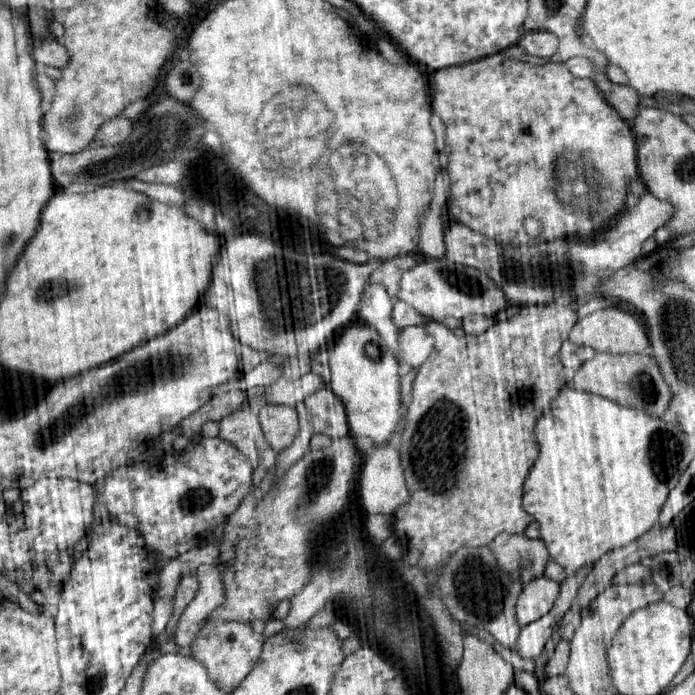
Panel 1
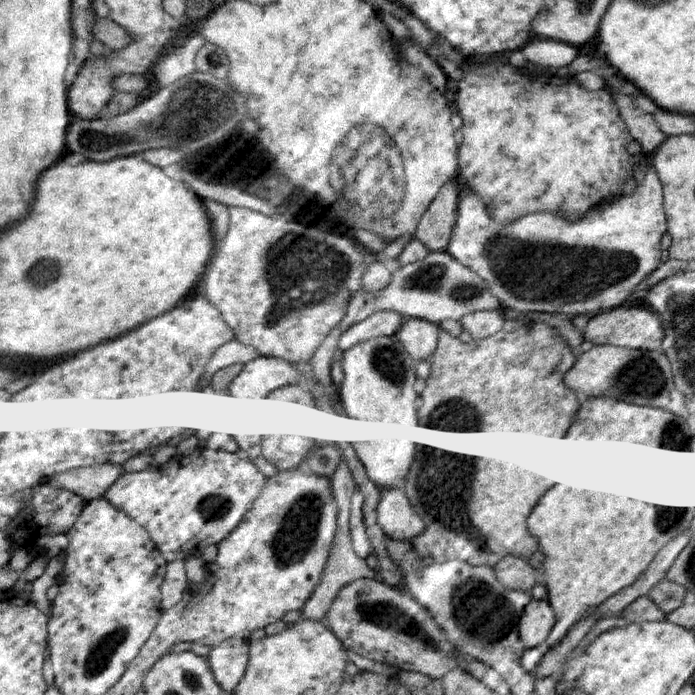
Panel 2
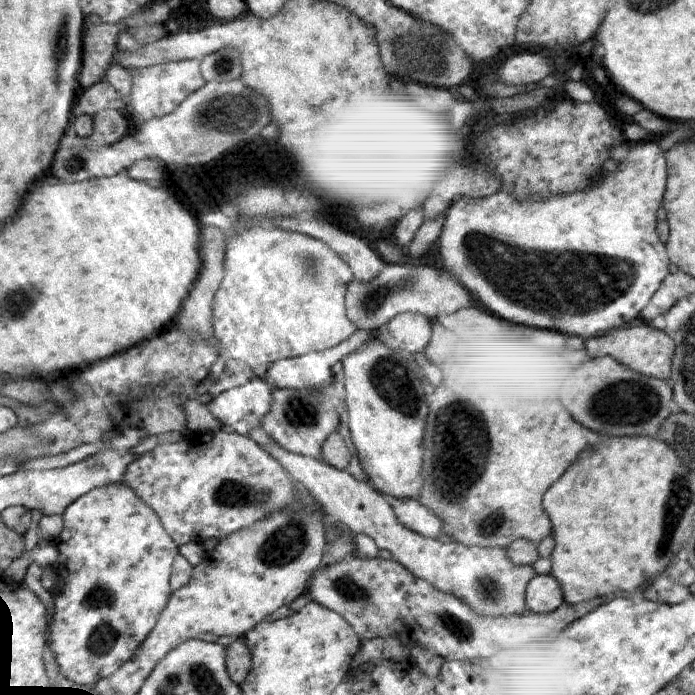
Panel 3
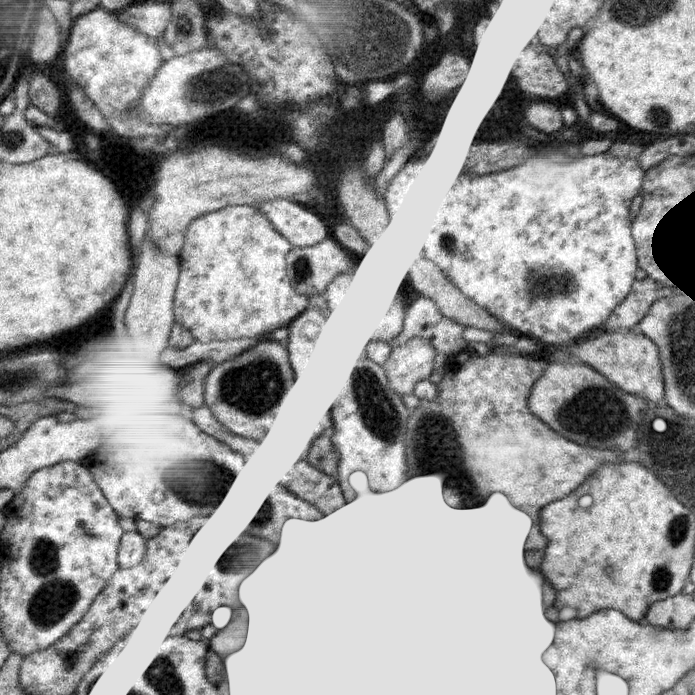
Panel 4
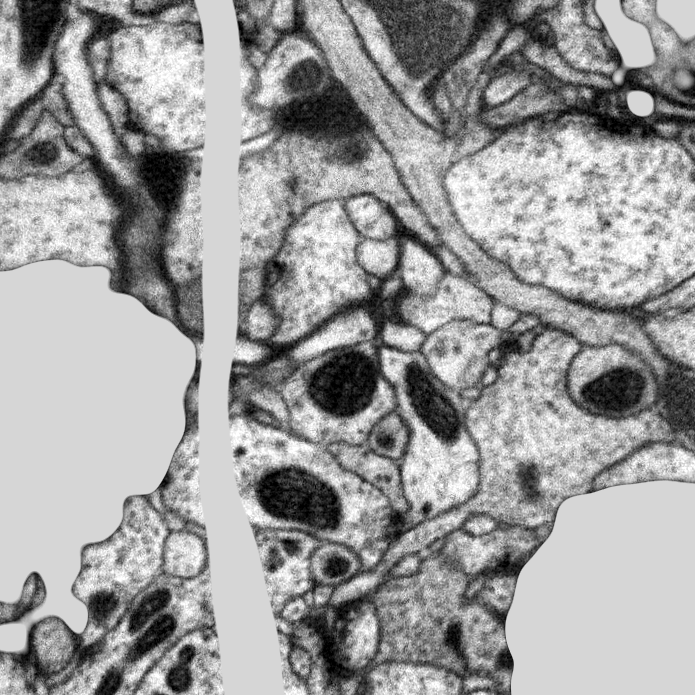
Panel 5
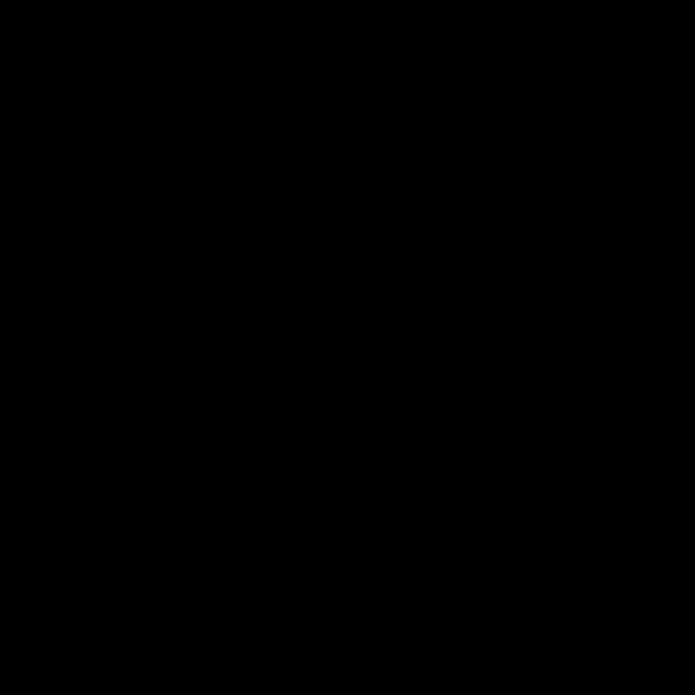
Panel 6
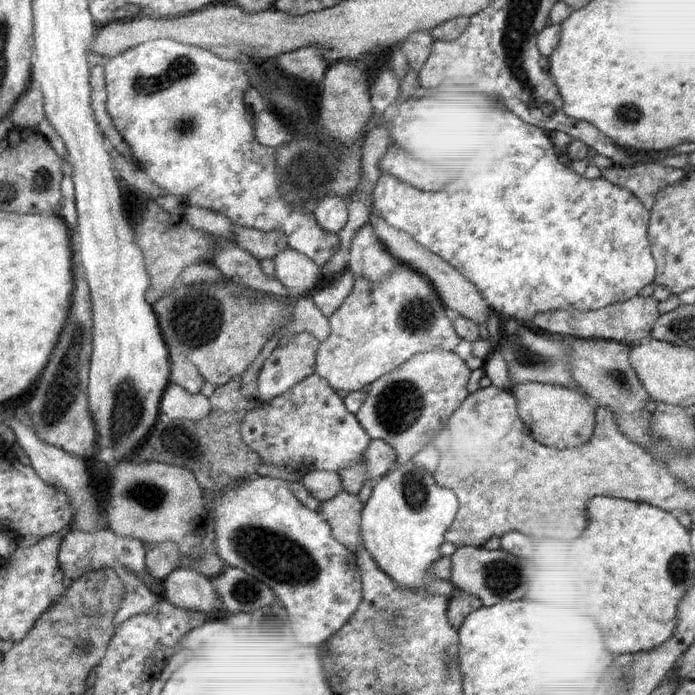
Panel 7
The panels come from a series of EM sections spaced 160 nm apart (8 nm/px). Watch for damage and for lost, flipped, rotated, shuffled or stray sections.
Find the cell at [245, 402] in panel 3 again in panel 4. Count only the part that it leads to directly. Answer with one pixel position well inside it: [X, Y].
[49, 442]

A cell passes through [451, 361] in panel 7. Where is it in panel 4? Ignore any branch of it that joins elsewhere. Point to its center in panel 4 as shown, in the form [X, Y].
[410, 363]

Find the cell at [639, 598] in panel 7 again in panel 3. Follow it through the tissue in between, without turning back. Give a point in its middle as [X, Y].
[619, 517]

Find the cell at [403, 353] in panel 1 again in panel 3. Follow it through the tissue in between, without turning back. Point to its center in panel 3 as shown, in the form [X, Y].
[412, 332]

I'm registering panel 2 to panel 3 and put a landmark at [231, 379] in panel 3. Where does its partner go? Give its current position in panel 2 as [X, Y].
[232, 362]

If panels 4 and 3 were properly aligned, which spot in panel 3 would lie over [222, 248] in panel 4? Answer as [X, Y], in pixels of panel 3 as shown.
[276, 267]

